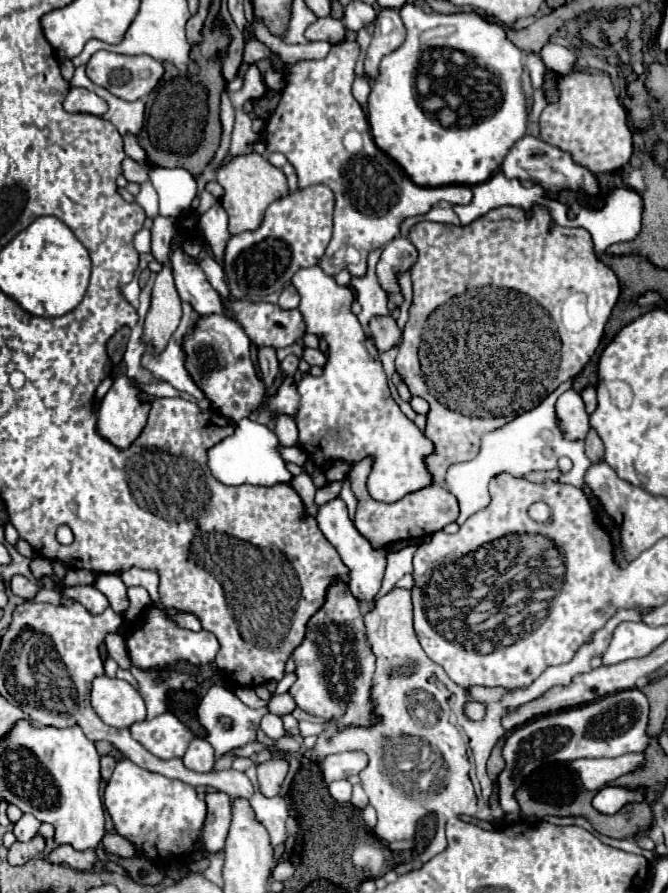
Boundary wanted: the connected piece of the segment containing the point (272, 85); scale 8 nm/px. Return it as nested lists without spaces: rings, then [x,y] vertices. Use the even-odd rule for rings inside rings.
[[[270,70],[265,73],[264,82],[269,89],[276,91],[281,91],[286,85],[283,73],[275,70]]]

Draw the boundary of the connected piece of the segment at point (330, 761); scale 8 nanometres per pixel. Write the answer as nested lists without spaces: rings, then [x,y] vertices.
[[[345,751],[337,755],[327,755],[319,765],[325,777],[325,783],[337,781],[337,779],[347,779],[351,775],[359,775],[369,763],[367,753],[363,751]]]

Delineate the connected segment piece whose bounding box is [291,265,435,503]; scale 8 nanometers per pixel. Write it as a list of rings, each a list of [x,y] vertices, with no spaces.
[[[319,265],[299,269],[293,287],[301,295],[299,311],[305,319],[307,333],[329,341],[329,361],[322,375],[308,376],[297,381],[301,395],[295,415],[299,427],[299,447],[327,471],[335,461],[359,463],[365,457],[373,459],[367,489],[373,499],[395,503],[407,493],[419,491],[433,483],[433,475],[425,467],[425,459],[435,451],[431,439],[407,419],[393,399],[387,375],[373,341],[365,337],[361,323],[351,313],[353,291],[335,283]]]

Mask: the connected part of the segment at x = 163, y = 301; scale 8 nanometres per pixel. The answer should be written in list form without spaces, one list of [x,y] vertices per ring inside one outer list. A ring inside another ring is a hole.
[[[163,267],[163,271],[157,275],[153,285],[153,297],[151,307],[145,317],[145,335],[143,339],[155,349],[155,353],[161,353],[179,327],[181,321],[181,299],[177,295],[173,273],[169,267]]]

